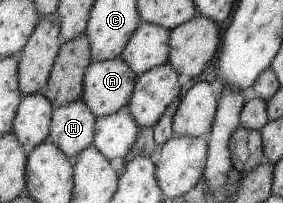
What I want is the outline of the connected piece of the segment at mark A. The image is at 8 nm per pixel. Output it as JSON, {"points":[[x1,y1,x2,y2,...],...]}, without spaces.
{"points":[[120,56,107,61,93,61,83,87,97,118,123,109,135,93,138,75]]}

